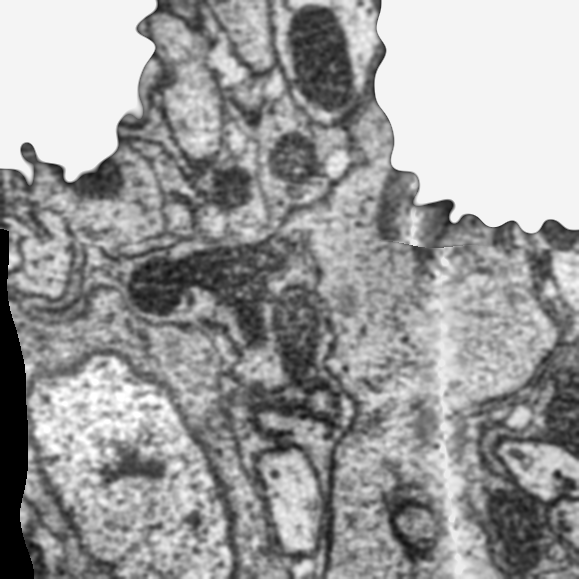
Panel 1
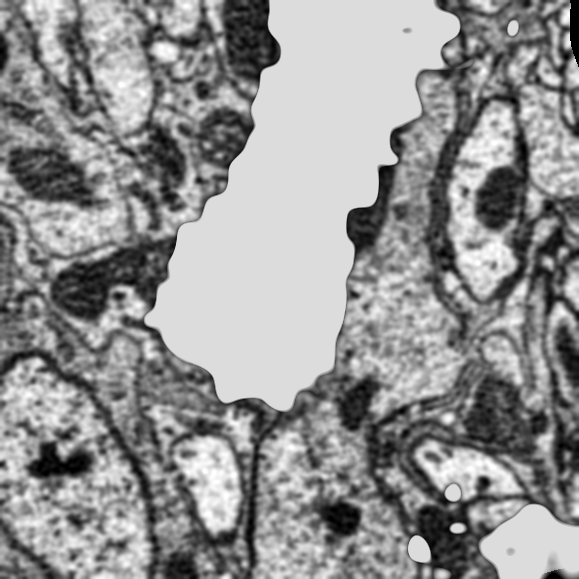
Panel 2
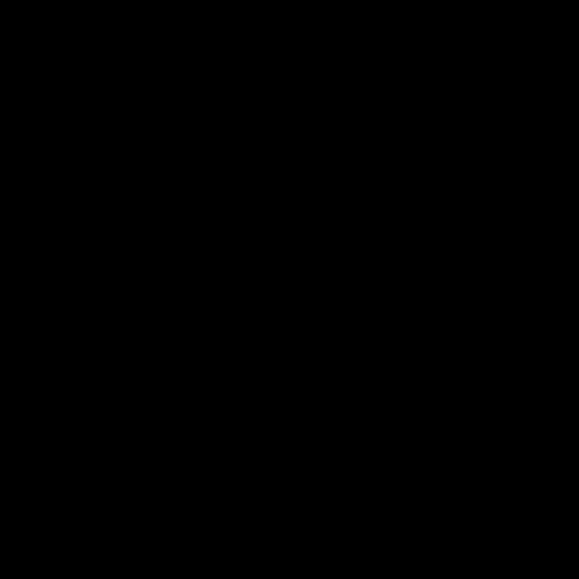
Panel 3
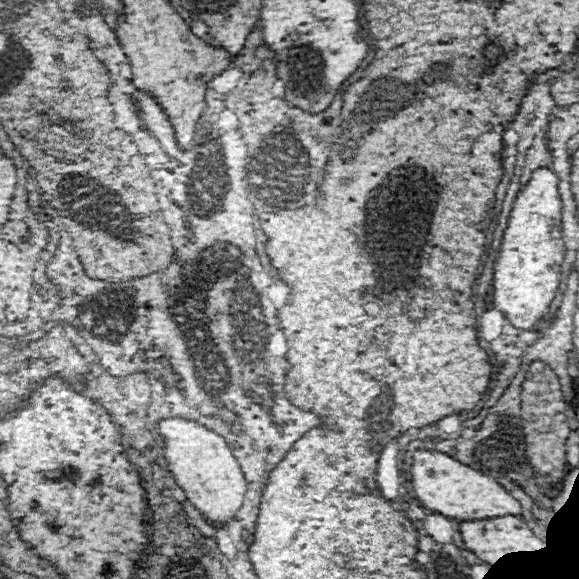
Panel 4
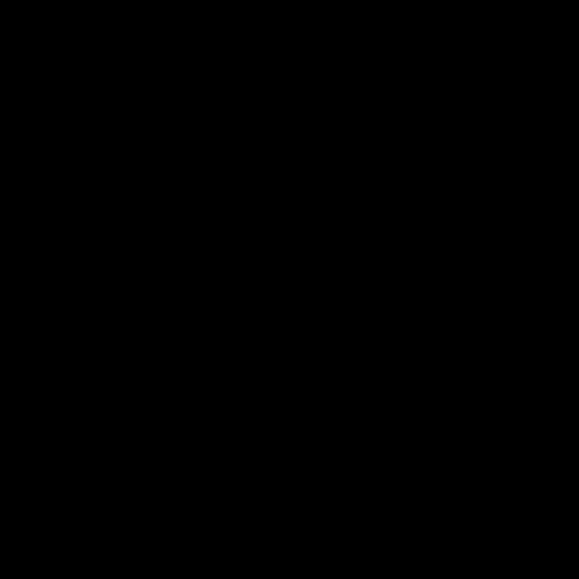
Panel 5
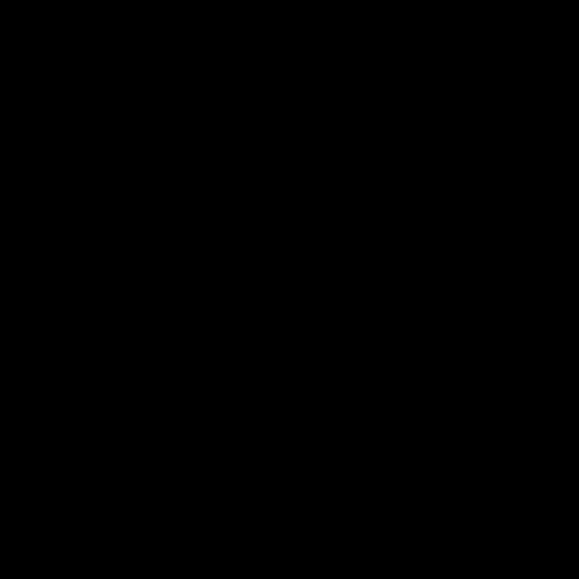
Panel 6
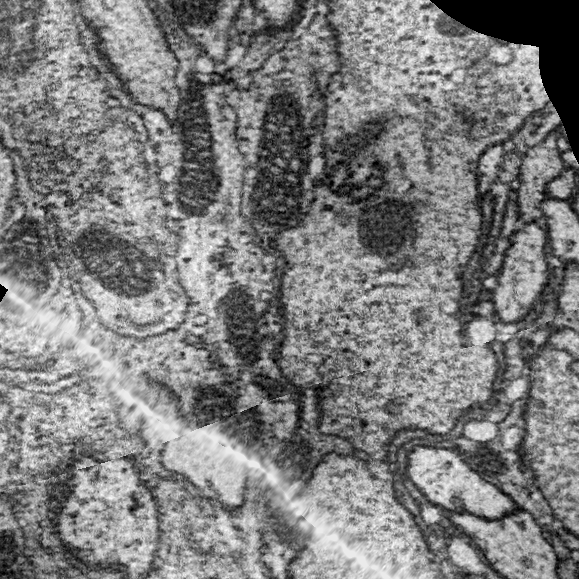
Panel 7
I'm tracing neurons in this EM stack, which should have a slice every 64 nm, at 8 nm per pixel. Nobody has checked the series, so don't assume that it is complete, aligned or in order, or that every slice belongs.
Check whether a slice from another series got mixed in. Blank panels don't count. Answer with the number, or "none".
none

